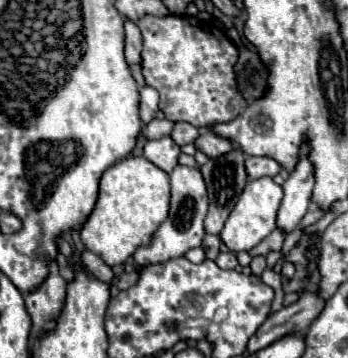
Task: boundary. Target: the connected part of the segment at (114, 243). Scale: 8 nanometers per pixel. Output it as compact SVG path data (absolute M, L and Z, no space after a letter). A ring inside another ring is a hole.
M125 157L103 173L99 199L81 229L81 241L109 267L121 265L135 253L137 247L151 243L153 233L167 219L167 213L169 175L145 157Z

